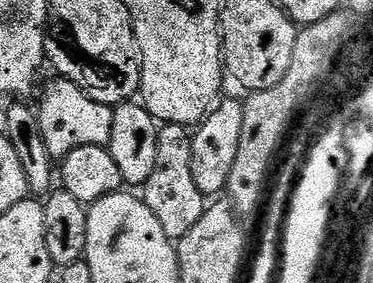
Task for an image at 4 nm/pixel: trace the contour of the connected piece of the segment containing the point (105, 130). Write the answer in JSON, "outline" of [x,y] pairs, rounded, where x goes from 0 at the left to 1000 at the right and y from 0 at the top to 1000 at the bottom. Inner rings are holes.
{"outline":[[[150,272],[126,307],[118,300],[115,350],[99,371],[110,481],[131,551],[164,565],[196,523],[231,516],[282,516],[303,481],[303,385],[282,367],[260,367],[206,297],[182,290],[177,276]]]}

